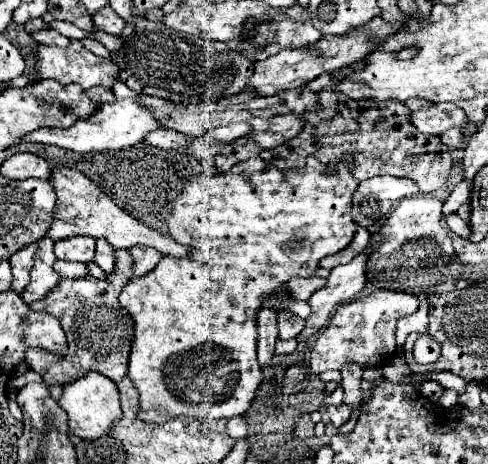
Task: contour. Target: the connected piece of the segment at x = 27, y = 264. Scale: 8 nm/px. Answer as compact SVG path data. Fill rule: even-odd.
M32 242L32 244L20 248L20 250L18 250L16 254L12 254L12 258L10 258L10 266L12 266L12 274L14 274L12 290L14 290L16 294L20 294L20 290L28 284L36 248L38 248L38 242Z

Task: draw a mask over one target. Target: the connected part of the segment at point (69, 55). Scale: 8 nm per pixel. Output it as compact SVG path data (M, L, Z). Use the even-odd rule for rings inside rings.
M70 40L70 44L66 48L38 44L36 46L36 62L34 62L32 74L38 80L50 78L50 80L56 80L60 84L78 84L84 90L92 88L92 86L112 88L112 82L118 80L118 68L116 68L116 64L112 60L94 56L90 50L86 50L82 46L80 40Z

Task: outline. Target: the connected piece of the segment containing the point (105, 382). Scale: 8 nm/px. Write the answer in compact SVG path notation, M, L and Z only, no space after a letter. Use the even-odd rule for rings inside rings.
M90 372L84 374L82 378L70 382L68 386L64 386L64 392L58 400L60 408L68 414L68 428L72 434L80 436L80 438L100 438L106 434L106 430L112 426L112 422L116 418L120 418L122 410L120 410L120 394L116 390L116 384L98 374L98 372Z

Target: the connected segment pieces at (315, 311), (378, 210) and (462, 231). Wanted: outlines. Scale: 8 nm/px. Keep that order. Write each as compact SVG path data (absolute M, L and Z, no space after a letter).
M368 250L356 256L352 262L330 270L324 286L308 298L312 314L306 318L306 326L296 338L298 342L316 334L340 304L352 300L366 286L366 270L364 270L366 260L368 260Z
M376 176L358 184L352 196L352 214L364 228L388 218L390 210L402 198L418 196L420 188L408 178Z
M454 214L454 216L450 216L446 222L448 222L448 226L450 226L450 228L452 228L456 234L464 239L468 239L471 233L469 224L462 220L460 216L456 216L456 214Z

